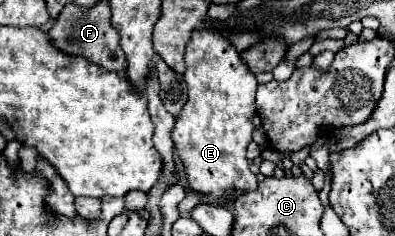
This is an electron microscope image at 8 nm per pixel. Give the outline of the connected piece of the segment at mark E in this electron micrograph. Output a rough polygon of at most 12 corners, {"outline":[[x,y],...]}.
{"outline":[[206,27],[186,47],[170,131],[192,191],[258,189],[258,81]]}

